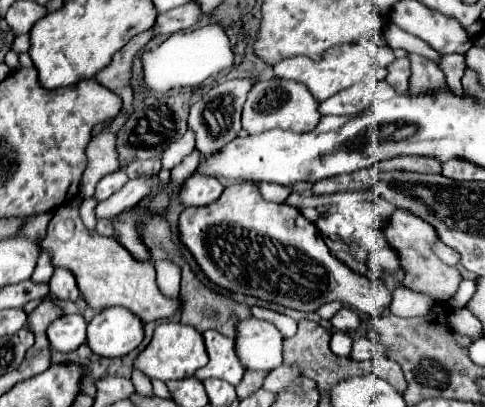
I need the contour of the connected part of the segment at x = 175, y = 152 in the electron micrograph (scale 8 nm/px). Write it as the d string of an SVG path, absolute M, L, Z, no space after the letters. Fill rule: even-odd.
M186 132L178 142L172 142L162 154L162 168L172 170L194 150L194 134Z

